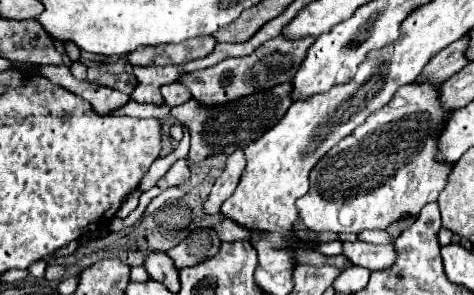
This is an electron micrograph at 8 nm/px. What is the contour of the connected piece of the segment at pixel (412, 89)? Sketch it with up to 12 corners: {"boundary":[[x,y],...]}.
{"boundary":[[440,85],[400,87],[316,163],[310,231],[386,229],[438,199]]}

